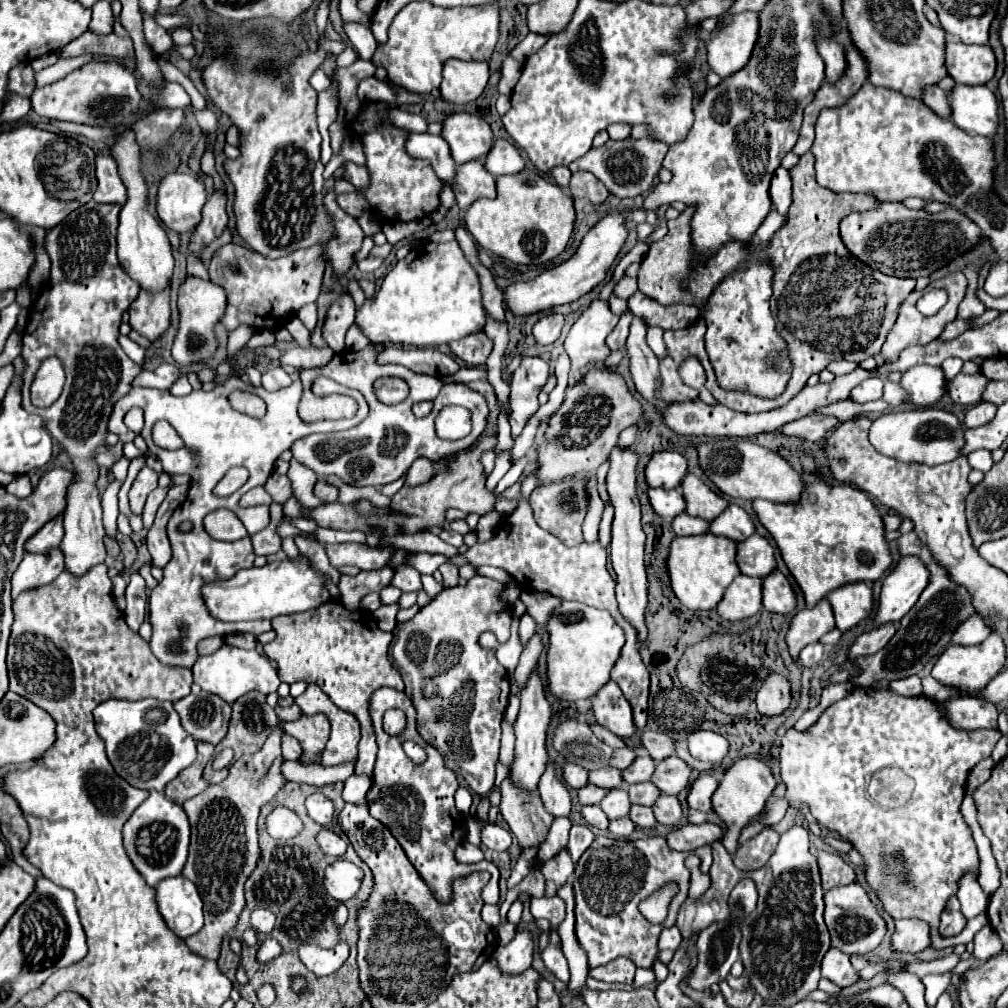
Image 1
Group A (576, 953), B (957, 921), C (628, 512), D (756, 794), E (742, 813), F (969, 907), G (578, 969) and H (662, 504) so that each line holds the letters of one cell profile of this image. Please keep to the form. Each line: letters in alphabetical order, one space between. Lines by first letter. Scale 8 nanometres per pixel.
A G
B
C
D E
F
H

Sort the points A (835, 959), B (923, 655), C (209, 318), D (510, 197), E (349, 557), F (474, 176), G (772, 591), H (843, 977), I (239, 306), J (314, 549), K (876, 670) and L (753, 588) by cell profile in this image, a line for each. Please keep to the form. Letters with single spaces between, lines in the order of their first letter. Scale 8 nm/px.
A H
B K
C
D
E
F
G
I
J
L

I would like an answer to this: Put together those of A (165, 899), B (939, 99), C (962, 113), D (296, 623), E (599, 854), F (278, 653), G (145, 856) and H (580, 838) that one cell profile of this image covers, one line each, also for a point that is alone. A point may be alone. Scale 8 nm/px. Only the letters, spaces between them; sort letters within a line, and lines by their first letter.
A
B
C
D F
E
G
H

